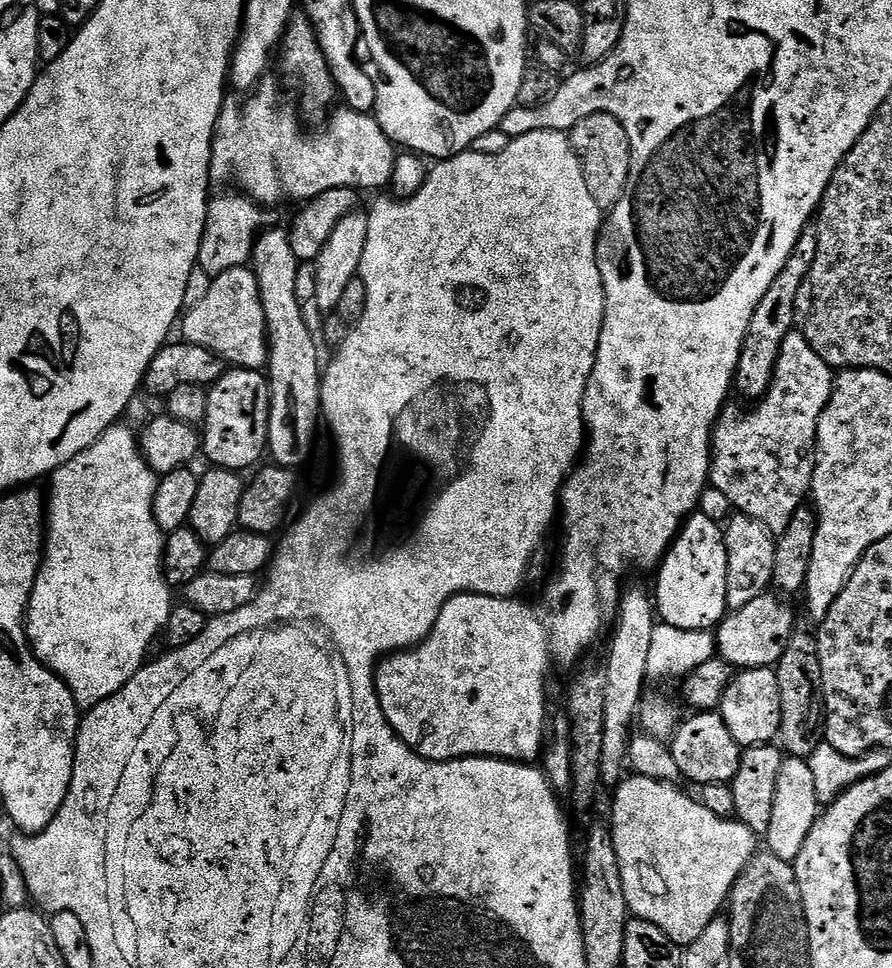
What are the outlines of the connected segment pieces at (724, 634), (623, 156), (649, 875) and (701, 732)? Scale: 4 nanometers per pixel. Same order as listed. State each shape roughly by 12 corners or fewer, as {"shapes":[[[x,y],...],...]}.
{"shapes":[[[765,594],[715,629],[733,669],[771,668],[797,631],[792,608]],[[589,111],[570,139],[602,210],[629,191],[630,138],[609,112]],[[635,774],[610,831],[629,913],[687,946],[758,851]],[[719,711],[670,737],[686,781],[731,784],[742,749]]]}

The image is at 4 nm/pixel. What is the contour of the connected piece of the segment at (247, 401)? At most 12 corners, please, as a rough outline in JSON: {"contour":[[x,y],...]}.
{"contour":[[235,366],[208,388],[207,463],[238,473],[268,452],[272,391]]}

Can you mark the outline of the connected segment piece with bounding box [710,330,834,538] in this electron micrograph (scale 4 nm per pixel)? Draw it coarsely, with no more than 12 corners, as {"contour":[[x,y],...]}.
{"contour":[[794,330],[712,429],[711,487],[778,538],[809,499],[834,369]]}

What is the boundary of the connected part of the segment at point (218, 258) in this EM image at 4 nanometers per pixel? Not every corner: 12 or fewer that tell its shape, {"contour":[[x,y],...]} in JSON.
{"contour":[[243,191],[208,202],[198,261],[208,278],[245,267],[265,209]]}

